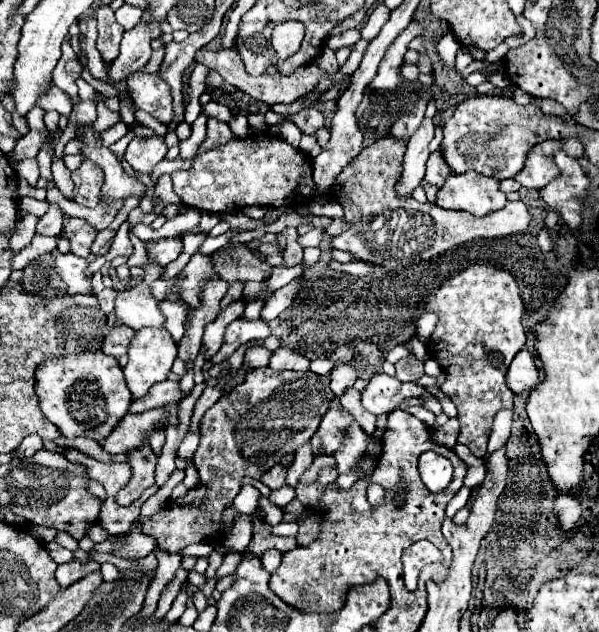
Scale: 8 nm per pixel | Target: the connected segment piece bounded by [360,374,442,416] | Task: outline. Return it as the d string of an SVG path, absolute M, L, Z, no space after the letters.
M374 374L368 386L360 394L362 394L362 406L374 416L390 414L406 398L424 398L424 406L428 410L432 410L434 414L442 412L440 402L424 388L416 384L404 384L388 374Z

